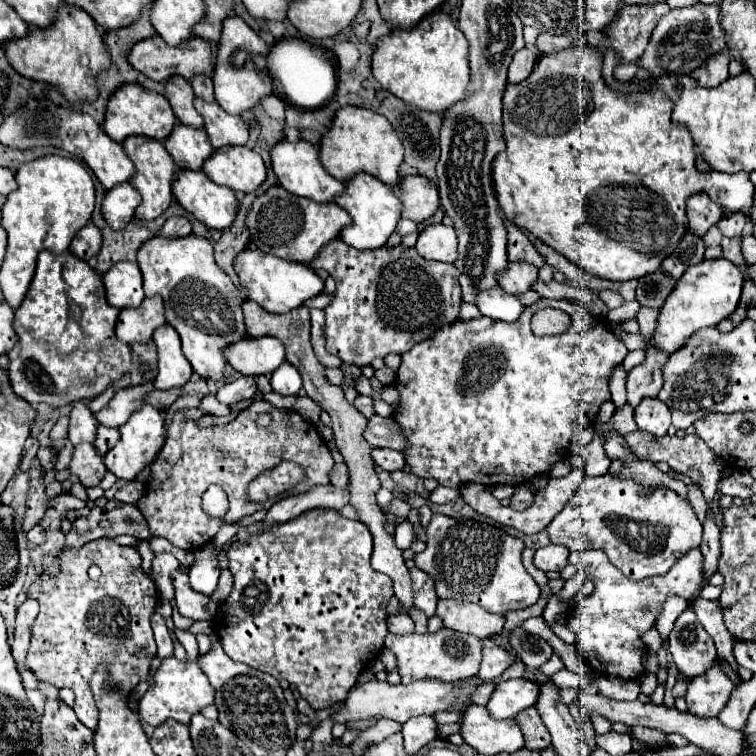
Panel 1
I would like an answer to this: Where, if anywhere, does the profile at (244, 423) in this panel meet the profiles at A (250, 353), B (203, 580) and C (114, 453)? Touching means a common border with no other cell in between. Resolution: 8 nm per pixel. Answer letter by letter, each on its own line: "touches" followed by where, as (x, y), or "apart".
A: apart
B: touches (202, 547)
C: touches (163, 445)

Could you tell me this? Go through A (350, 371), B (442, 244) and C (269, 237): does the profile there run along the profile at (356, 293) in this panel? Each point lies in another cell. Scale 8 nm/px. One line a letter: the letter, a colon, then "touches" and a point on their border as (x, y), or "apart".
A: touches (352, 363)
B: touches (430, 259)
C: touches (323, 247)

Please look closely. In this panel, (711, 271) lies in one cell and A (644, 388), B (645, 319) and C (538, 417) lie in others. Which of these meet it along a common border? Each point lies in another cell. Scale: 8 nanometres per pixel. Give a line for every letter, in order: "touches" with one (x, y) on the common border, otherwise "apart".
A: touches (656, 346)
B: touches (655, 328)
C: touches (616, 336)

